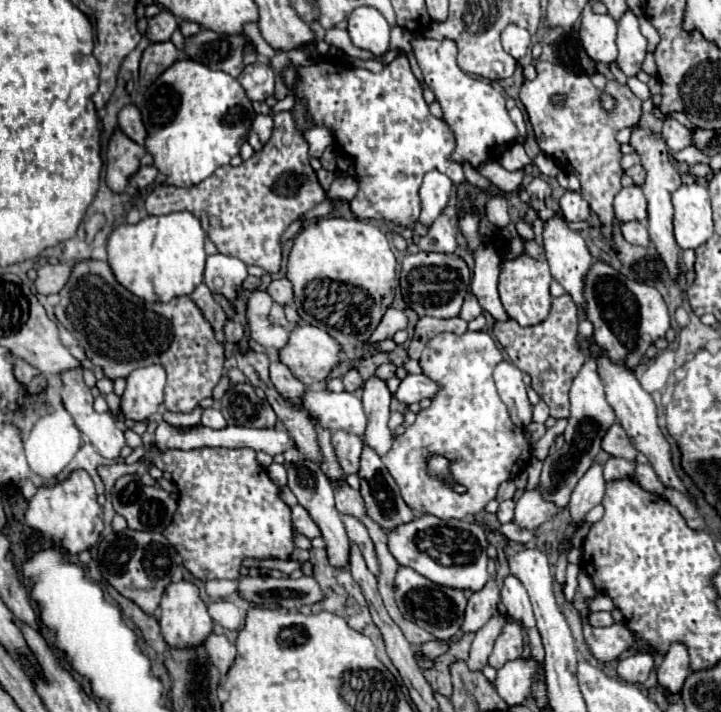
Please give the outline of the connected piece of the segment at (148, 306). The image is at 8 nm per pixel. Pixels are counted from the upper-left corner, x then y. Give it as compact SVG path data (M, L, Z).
M86 259L78 261L70 273L70 279L60 291L60 301L54 307L56 319L78 339L86 351L86 359L98 365L108 379L128 377L138 367L162 365L166 369L167 383L164 389L164 405L168 411L189 413L204 398L211 397L216 383L224 371L224 345L218 341L212 325L204 319L202 311L188 295L174 297L168 303L146 303L140 297L124 289L112 275L106 261Z

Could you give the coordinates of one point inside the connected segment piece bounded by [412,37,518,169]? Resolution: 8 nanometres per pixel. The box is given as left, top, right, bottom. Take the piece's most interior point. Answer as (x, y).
(476, 112)

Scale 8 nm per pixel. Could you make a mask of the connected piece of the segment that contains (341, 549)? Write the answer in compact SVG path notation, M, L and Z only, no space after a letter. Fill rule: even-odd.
M304 459L304 461L288 465L288 487L296 495L298 503L310 513L314 523L320 527L322 539L326 543L328 563L332 567L336 567L336 569L344 569L348 565L348 557L350 557L350 539L348 539L346 529L342 525L340 513L338 513L338 509L334 505L332 485L330 485L330 481L326 481L326 475L322 473L322 469L314 461L310 461L310 459Z

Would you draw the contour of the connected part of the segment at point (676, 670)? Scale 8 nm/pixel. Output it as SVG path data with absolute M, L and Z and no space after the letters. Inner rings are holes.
M674 643L658 669L658 685L666 691L666 695L680 693L686 677L690 675L688 665L688 649L682 643Z

